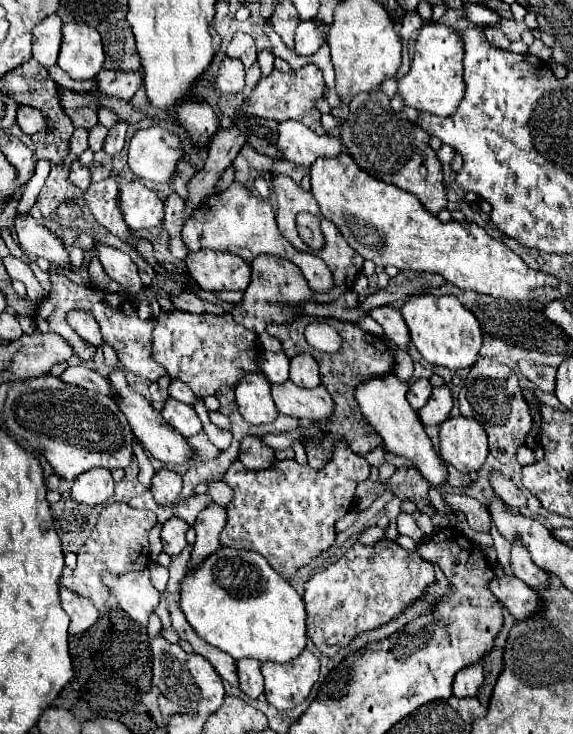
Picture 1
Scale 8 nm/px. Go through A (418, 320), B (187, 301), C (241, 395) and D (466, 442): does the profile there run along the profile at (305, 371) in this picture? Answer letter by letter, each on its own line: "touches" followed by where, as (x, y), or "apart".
A: apart
B: apart
C: apart
D: apart

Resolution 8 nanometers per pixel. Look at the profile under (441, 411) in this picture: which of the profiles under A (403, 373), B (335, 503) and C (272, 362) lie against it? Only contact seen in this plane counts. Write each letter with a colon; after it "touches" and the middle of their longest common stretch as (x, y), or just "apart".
A: apart
B: apart
C: apart

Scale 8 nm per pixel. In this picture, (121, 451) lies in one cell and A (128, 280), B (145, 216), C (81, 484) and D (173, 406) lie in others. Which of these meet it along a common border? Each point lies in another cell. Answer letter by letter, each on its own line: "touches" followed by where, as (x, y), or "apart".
A: apart
B: apart
C: touches (90, 469)
D: apart

